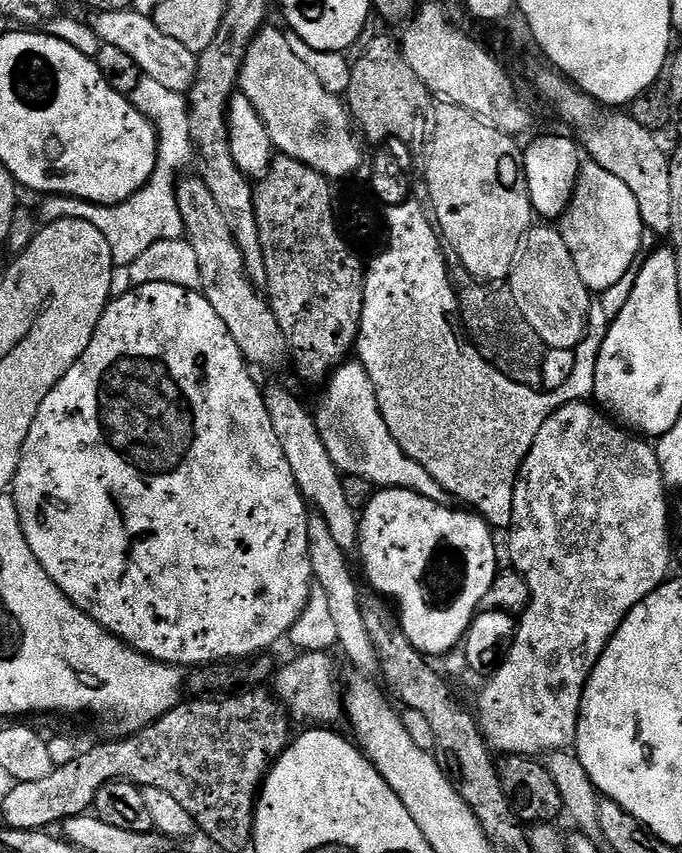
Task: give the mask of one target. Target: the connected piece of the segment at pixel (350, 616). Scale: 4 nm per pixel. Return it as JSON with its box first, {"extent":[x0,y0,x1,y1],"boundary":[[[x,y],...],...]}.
{"extent":[308,514,380,674],"boundary":[[[312,514],[308,517],[308,549],[310,550],[310,566],[315,584],[322,586],[330,606],[330,615],[335,628],[338,629],[336,643],[339,651],[344,651],[344,656],[353,664],[355,671],[360,674],[376,674],[380,671],[378,656],[374,644],[370,642],[370,634],[366,631],[366,622],[362,599],[356,586],[356,576],[348,565],[349,555],[334,542],[330,535],[330,526],[326,526],[324,519]]]}

